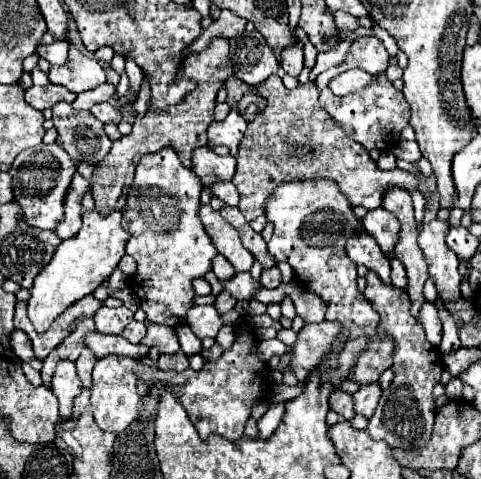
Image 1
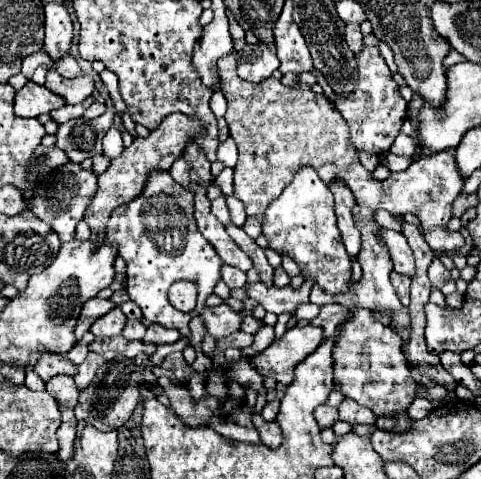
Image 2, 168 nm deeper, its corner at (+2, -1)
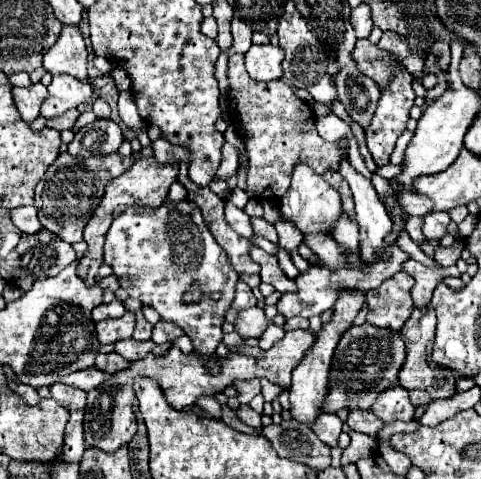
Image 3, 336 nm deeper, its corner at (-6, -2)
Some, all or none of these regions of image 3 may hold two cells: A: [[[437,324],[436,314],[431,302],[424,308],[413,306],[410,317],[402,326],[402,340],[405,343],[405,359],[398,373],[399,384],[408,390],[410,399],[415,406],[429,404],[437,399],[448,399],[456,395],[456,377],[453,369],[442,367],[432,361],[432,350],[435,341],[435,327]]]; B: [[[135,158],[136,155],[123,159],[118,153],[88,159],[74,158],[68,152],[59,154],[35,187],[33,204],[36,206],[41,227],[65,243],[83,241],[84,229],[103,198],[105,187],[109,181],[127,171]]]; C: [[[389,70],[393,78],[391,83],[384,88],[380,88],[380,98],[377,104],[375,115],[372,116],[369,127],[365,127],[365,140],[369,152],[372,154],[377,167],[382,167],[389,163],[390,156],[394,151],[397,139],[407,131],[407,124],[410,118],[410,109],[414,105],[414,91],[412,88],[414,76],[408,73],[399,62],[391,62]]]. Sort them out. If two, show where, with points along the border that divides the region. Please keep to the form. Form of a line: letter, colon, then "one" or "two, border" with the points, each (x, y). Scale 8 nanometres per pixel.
A: one
B: one
C: one

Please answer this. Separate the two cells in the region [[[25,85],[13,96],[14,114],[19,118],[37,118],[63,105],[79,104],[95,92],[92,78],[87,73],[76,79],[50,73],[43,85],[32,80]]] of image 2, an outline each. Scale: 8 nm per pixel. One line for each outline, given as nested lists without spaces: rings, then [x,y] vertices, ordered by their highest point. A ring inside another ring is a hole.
[[[83,73],[76,79],[64,78],[59,74],[46,75],[44,87],[51,90],[57,97],[62,97],[65,105],[79,104],[95,92],[92,78]]]
[[[29,80],[21,90],[13,96],[14,114],[19,118],[37,118],[38,116],[65,105],[62,97],[57,97],[44,85]]]

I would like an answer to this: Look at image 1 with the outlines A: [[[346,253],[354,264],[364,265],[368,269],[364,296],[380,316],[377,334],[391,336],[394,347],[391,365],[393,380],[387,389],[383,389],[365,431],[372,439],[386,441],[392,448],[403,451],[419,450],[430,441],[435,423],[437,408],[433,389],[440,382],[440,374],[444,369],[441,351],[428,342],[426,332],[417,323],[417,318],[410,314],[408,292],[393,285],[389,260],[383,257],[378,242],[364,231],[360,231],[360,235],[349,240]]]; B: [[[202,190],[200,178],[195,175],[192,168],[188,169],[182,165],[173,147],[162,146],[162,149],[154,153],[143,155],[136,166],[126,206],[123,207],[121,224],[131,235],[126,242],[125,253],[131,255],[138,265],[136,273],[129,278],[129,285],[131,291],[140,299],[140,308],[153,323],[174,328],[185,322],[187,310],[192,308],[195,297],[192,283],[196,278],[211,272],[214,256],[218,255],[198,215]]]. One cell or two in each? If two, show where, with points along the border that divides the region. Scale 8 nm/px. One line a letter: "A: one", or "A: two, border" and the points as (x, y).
A: two, border (369, 272), (372, 271), (385, 284), (394, 288)
B: one

